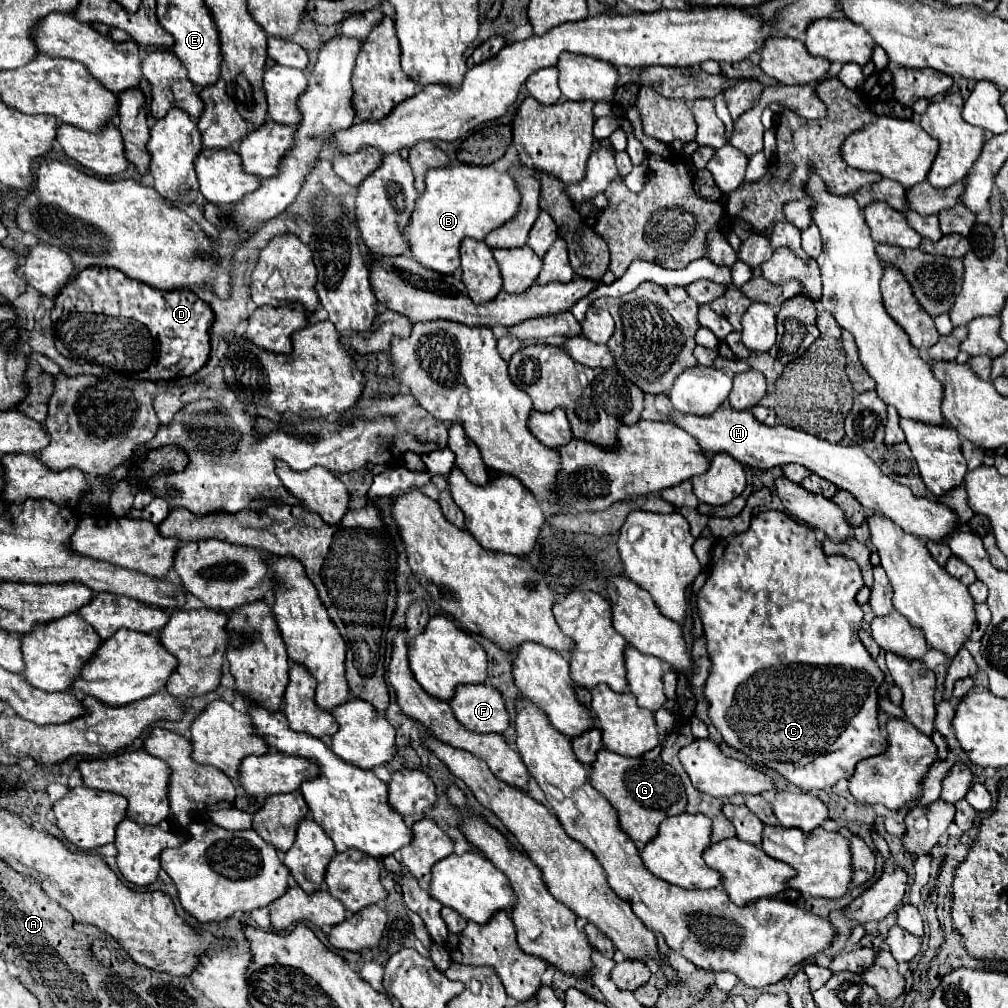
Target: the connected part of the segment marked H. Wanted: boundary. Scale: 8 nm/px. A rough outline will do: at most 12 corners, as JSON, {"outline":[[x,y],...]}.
{"outline":[[750,412],[676,414],[706,454],[760,470],[792,462],[920,538],[956,514],[884,476],[860,446],[832,444]]}

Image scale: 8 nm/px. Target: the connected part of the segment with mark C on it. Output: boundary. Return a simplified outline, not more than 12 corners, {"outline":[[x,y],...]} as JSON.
{"outline":[[784,512],[710,552],[704,696],[804,792],[886,748],[860,566]]}

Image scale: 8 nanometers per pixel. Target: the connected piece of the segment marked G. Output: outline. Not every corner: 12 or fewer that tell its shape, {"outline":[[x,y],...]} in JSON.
{"outline":[[600,750],[590,782],[638,846],[686,808],[660,758]]}

